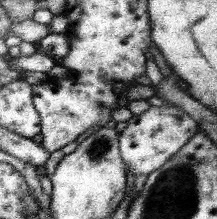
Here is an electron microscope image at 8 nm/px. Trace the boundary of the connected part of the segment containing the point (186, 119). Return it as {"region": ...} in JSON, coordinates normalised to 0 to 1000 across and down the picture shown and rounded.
{"region":[[[691,484],[645,525],[613,525],[585,553],[585,580],[548,607],[553,712],[618,808],[682,804],[820,703],[829,676],[912,603],[912,566],[839,498],[811,484]]]}

